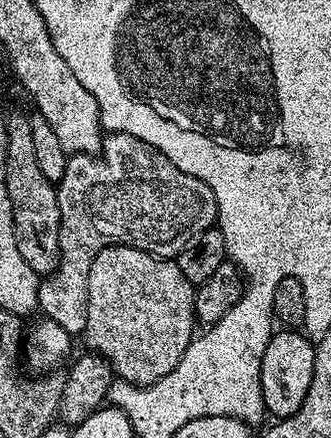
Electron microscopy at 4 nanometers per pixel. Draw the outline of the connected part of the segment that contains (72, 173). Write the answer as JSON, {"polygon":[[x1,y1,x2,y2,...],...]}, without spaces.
{"polygon":[[107,133,102,139,102,148,99,153,69,155,66,159,64,176,56,183,56,189,58,191,58,207,60,208,60,260,58,261,58,266,51,274,45,275,39,281,38,310,45,317,56,320,56,324,60,324,60,328,64,328,64,332,68,332,71,336,81,335,86,329,86,316,85,313,80,312,80,308,86,305,88,272,92,268,92,260,96,260,96,256,104,248,109,246,135,246,138,250,155,254,158,258,173,259,190,241,204,233,204,231,211,229,218,221,218,205,216,204,216,196,212,192,212,188,208,188,208,184,204,184,204,180,196,180,192,176,180,172,180,168,176,168,176,164,172,164,172,160,164,157,155,146,144,144,144,140,140,140,131,134]]}

